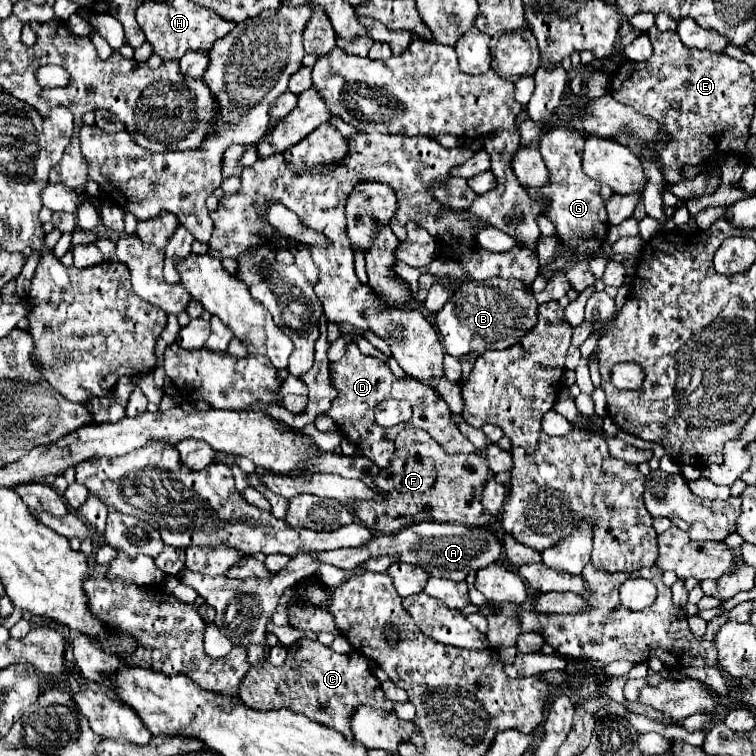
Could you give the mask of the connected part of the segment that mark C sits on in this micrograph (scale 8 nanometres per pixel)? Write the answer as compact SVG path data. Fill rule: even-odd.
M301 637L297 653L287 655L281 667L273 667L271 663L251 667L241 683L239 697L247 707L255 707L259 711L291 709L293 713L301 713L311 721L343 733L347 741L353 741L351 713L355 713L355 705L371 705L383 711L393 709L393 703L383 695L381 683L367 667L367 661L369 659L357 651L341 655L319 641Z

